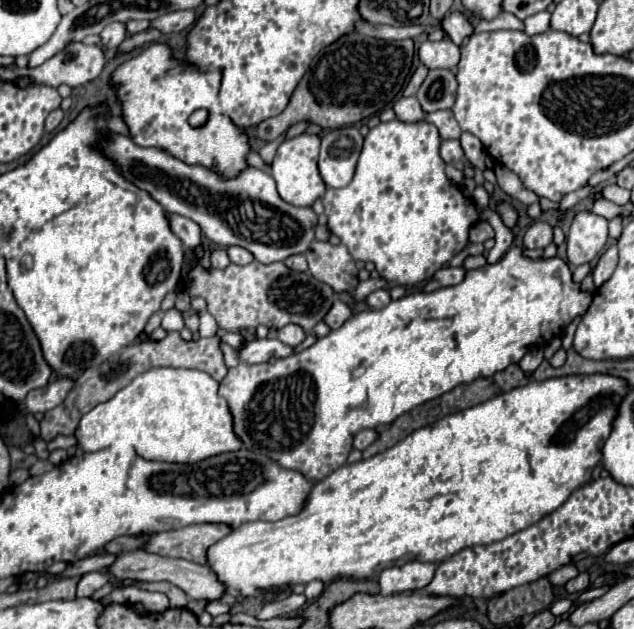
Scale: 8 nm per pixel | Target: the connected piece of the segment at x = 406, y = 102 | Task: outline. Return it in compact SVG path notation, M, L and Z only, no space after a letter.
M402 97L402 99L398 99L394 103L394 111L396 111L396 117L400 121L406 121L406 123L424 119L424 111L422 111L422 107L420 107L416 97Z

